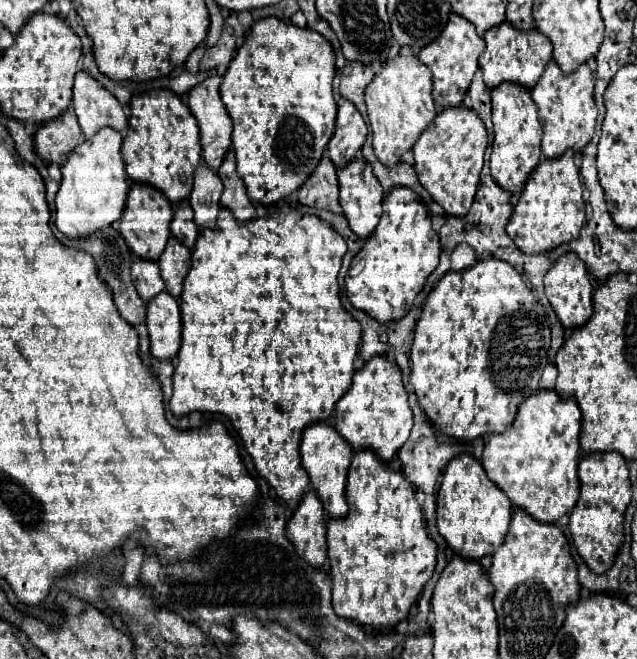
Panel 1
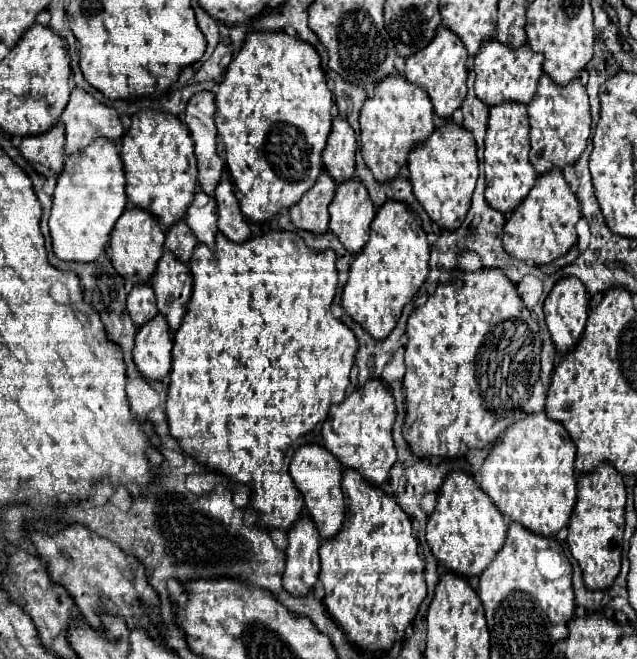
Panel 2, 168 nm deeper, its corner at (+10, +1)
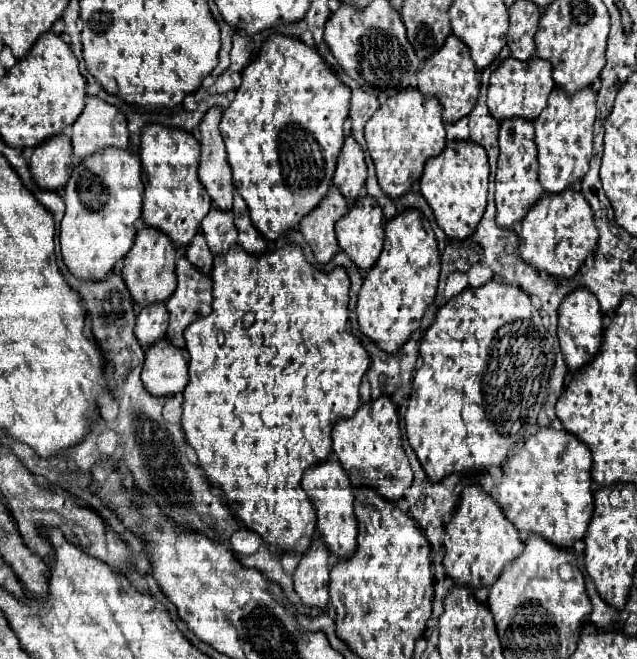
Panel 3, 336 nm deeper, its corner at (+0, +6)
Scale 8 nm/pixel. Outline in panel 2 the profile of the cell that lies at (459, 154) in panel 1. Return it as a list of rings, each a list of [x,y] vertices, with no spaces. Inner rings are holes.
[[[448,120],[444,126],[436,128],[424,142],[412,148],[412,152],[408,154],[408,170],[414,196],[424,206],[428,216],[440,228],[456,230],[464,222],[478,178],[478,158],[472,132]]]

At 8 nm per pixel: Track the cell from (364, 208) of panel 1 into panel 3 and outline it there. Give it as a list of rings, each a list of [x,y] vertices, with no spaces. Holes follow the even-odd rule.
[[[370,197],[358,199],[348,215],[336,223],[336,239],[354,265],[368,271],[378,261],[384,243],[384,219],[378,203]]]

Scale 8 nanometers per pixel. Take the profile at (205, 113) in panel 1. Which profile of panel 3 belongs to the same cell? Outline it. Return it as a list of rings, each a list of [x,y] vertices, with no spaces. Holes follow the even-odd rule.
[[[212,107],[204,115],[204,119],[198,127],[200,129],[200,145],[202,145],[198,175],[200,175],[200,183],[212,197],[212,203],[220,211],[230,211],[234,185],[232,185],[230,165],[226,163],[224,141],[222,141],[220,129],[218,129],[220,117],[222,117],[222,109]]]

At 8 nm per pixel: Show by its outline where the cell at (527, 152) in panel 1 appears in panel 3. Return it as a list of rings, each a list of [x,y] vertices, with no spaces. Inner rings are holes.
[[[508,119],[500,123],[500,157],[496,173],[496,225],[514,229],[526,213],[542,199],[544,189],[538,181],[538,161],[536,161],[536,143],[534,127],[526,119]]]

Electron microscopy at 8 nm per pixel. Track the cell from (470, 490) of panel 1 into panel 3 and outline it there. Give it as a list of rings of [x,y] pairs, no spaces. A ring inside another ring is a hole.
[[[472,485],[462,491],[460,505],[446,525],[444,549],[444,569],[448,577],[456,585],[466,585],[474,591],[480,587],[490,587],[500,577],[504,567],[522,555],[524,543],[518,529],[510,525],[502,515],[502,509],[496,507],[492,495],[484,493],[480,485]]]

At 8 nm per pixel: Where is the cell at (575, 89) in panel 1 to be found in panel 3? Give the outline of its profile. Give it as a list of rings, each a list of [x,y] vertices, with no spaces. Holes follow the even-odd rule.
[[[554,89],[548,97],[546,109],[534,121],[536,147],[538,147],[538,179],[546,193],[562,193],[576,181],[582,181],[588,173],[588,163],[592,157],[596,121],[596,93],[592,89],[578,91],[576,95],[566,95],[562,89]]]

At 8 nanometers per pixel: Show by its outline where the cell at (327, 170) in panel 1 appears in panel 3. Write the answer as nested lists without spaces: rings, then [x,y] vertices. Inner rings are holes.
[[[332,187],[326,199],[300,223],[300,233],[304,235],[306,243],[310,245],[320,265],[326,265],[340,251],[334,225],[346,213],[348,213],[346,199],[342,199],[342,193],[336,191],[336,187]]]

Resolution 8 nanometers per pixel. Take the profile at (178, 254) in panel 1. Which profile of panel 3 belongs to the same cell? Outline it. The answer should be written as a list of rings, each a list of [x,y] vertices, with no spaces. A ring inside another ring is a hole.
[[[186,257],[176,261],[176,277],[178,287],[166,301],[170,313],[166,337],[174,347],[184,349],[184,329],[212,311],[212,279],[202,275],[202,271],[198,271]]]

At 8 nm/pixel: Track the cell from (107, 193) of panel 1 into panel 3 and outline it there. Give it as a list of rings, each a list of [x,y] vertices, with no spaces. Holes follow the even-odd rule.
[[[108,147],[102,153],[90,155],[74,171],[64,187],[66,213],[60,225],[60,253],[68,271],[82,281],[104,281],[114,269],[116,261],[122,259],[136,237],[136,219],[142,215],[144,205],[144,183],[142,183],[142,163],[136,153]]]

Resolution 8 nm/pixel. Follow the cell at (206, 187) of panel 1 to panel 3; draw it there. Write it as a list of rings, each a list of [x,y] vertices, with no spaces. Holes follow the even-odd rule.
[[[212,209],[202,221],[202,231],[204,231],[206,243],[214,255],[226,253],[230,249],[230,245],[236,243],[236,237],[238,237],[238,231],[236,231],[234,219],[232,219],[232,211]]]

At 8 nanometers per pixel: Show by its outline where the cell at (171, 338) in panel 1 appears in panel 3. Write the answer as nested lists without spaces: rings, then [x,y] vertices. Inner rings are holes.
[[[160,339],[146,351],[142,369],[144,389],[154,397],[174,397],[188,385],[188,363],[184,353],[168,339]]]

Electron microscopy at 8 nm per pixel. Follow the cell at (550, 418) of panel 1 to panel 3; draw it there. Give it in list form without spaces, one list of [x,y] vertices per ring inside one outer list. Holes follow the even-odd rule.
[[[540,427],[536,435],[526,439],[524,449],[508,459],[502,483],[494,495],[506,519],[520,533],[536,533],[560,549],[570,549],[574,541],[584,539],[594,511],[590,467],[590,451],[574,435],[564,429]]]

